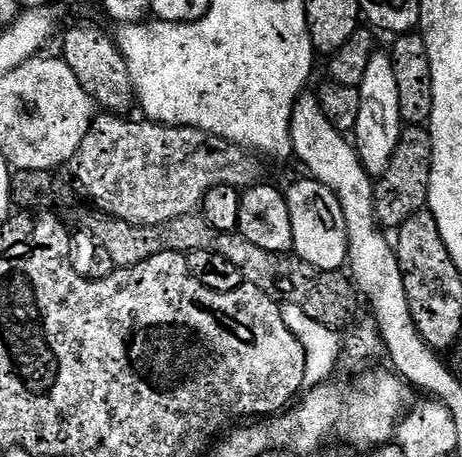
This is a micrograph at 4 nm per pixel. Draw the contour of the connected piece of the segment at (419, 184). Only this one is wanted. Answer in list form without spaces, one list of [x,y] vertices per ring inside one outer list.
[[[407,126],[389,160],[389,168],[378,175],[375,187],[375,217],[378,225],[398,228],[419,210],[424,209],[431,179],[431,132],[423,126]]]

